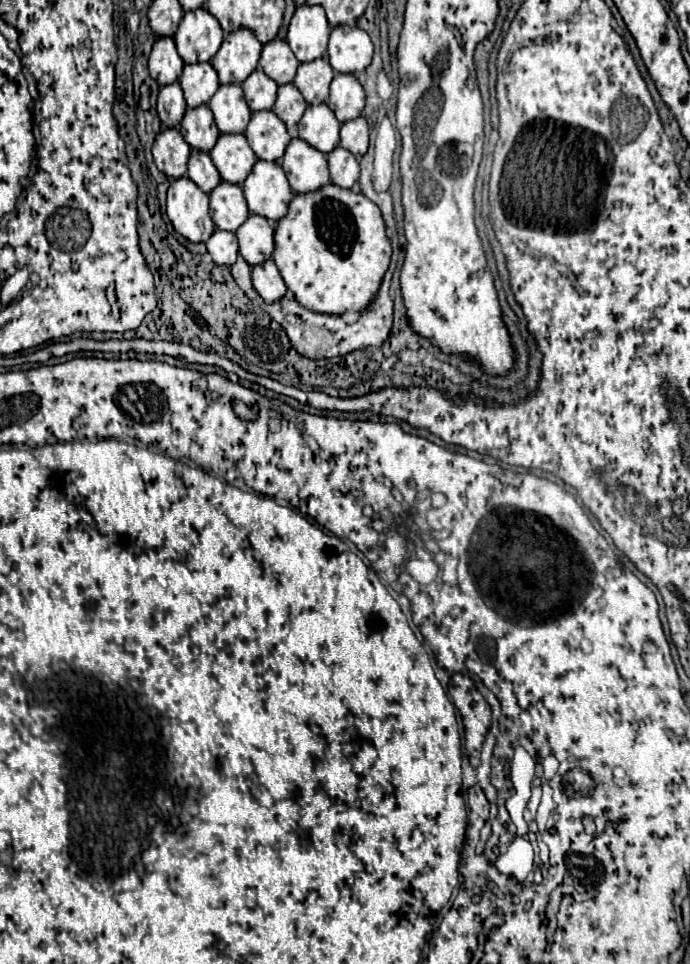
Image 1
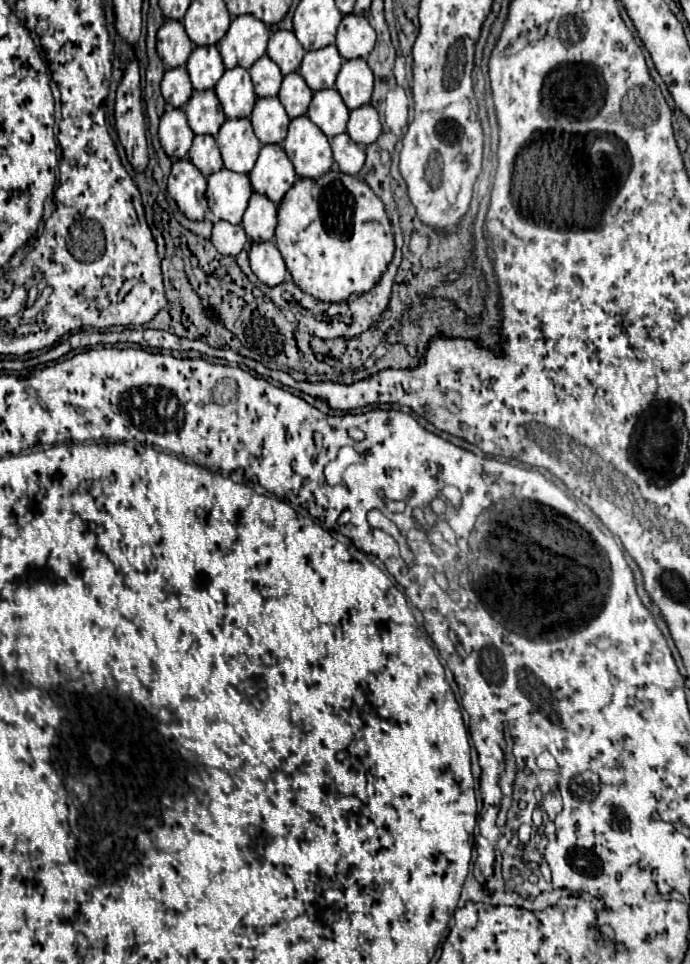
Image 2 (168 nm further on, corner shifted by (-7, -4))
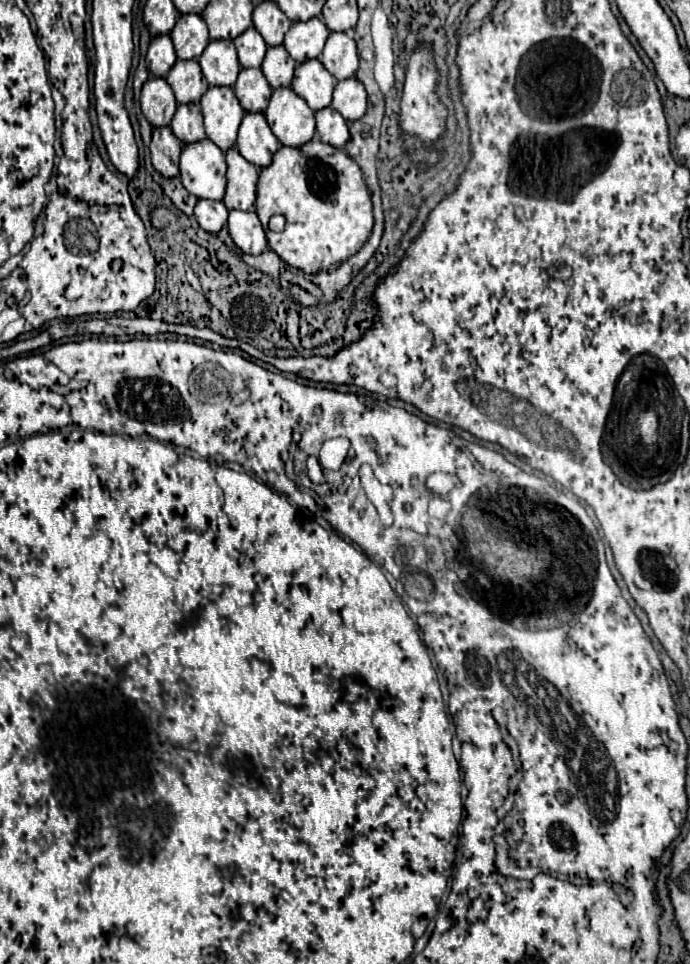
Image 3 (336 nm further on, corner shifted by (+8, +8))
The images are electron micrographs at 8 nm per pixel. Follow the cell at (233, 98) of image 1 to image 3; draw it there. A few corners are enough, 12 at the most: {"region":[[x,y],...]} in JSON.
{"region":[[231,40],[199,56],[209,86],[233,86],[241,70]]}

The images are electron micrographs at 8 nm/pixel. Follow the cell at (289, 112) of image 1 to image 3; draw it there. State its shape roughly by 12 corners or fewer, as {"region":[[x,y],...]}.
{"region":[[269,46],[261,70],[271,88],[289,86],[295,60]]}

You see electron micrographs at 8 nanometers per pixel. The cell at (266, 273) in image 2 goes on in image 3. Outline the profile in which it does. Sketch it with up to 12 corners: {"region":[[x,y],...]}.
{"region":[[229,210],[227,228],[245,254],[261,254],[267,238],[255,210]]}

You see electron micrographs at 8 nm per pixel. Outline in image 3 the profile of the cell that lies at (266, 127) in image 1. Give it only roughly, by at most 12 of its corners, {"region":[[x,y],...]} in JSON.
{"region":[[243,68],[233,90],[247,112],[273,92],[259,68]]}

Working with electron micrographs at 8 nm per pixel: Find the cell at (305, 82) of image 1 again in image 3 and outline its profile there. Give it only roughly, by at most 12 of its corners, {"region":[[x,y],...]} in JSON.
{"region":[[321,18],[291,24],[283,46],[293,60],[317,58],[329,36]]}

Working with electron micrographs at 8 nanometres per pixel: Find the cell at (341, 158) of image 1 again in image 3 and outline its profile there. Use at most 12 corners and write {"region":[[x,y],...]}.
{"region":[[333,108],[315,112],[317,138],[343,148],[347,120]]}

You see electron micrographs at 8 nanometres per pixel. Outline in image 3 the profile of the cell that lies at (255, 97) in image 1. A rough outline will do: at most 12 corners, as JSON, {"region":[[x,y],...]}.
{"region":[[255,28],[237,36],[243,68],[259,68],[267,44]]}

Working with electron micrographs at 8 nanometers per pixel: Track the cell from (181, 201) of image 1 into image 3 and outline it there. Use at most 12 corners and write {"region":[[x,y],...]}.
{"region":[[153,128],[151,162],[167,178],[179,174],[181,140]]}

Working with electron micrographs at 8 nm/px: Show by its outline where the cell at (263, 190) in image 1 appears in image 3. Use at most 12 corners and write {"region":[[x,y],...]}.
{"region":[[245,112],[235,146],[265,168],[281,148],[263,112]]}

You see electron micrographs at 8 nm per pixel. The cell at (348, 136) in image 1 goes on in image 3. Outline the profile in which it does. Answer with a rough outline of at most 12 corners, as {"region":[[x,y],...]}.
{"region":[[357,78],[339,80],[331,108],[345,120],[367,110],[367,92]]}

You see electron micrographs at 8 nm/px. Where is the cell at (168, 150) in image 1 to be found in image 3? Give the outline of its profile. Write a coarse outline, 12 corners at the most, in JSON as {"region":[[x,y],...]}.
{"region":[[165,78],[147,80],[141,112],[167,126],[177,100]]}

